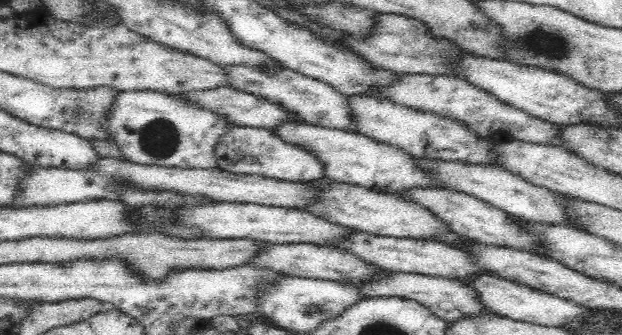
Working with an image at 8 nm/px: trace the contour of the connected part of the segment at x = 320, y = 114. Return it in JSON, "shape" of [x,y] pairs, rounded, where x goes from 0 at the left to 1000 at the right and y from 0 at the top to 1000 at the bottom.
{"shape":[[[362,197],[362,209],[378,269],[418,284],[426,296],[450,307],[450,316],[457,316],[463,334],[479,340],[482,352],[487,352],[492,370],[576,400],[561,293],[524,245],[492,230],[463,203],[434,227],[429,227],[424,212],[395,197]]]}

